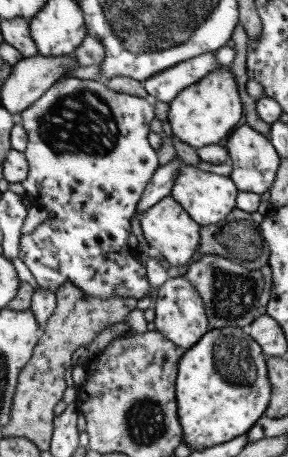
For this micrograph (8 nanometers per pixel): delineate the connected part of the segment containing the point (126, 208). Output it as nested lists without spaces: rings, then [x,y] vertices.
[[[72,76],[62,77],[50,85],[50,87],[38,98],[33,101],[29,107],[20,112],[22,118],[21,127],[26,130],[27,141],[26,150],[23,152],[27,165],[28,176],[20,185],[24,188],[24,198],[30,201],[30,204],[54,213],[54,216],[39,224],[29,235],[19,237],[19,251],[16,260],[20,260],[25,268],[28,268],[36,285],[46,291],[55,292],[57,288],[70,281],[76,285],[80,291],[86,295],[98,297],[98,299],[108,299],[108,297],[132,297],[132,299],[142,299],[150,289],[144,266],[136,259],[133,259],[134,249],[128,245],[130,237],[130,217],[134,215],[135,204],[140,201],[140,196],[154,171],[159,166],[157,163],[155,150],[148,145],[147,135],[150,133],[150,122],[154,119],[154,107],[146,98],[136,97],[125,93],[118,93],[106,89],[105,84],[96,80],[85,80],[74,78]]]

